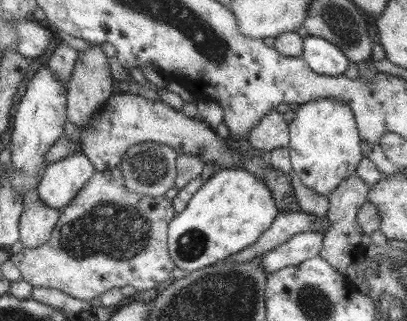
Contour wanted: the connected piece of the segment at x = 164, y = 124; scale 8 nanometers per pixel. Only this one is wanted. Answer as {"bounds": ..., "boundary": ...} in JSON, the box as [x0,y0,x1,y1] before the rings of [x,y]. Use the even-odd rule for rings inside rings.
{"bounds":[76,92,294,212],"boundary":[[[128,92],[112,94],[105,105],[98,111],[89,126],[76,131],[83,152],[89,156],[97,171],[108,171],[118,167],[126,150],[140,142],[154,142],[169,145],[174,151],[197,155],[204,163],[212,161],[215,170],[228,168],[242,168],[253,172],[255,176],[266,184],[273,194],[278,211],[286,212],[290,199],[294,199],[289,175],[280,171],[273,171],[258,156],[251,158],[246,155],[237,155],[229,149],[226,139],[218,138],[212,127],[204,119],[190,119],[182,112],[176,112],[160,100],[155,102],[145,99],[138,94]]]}

